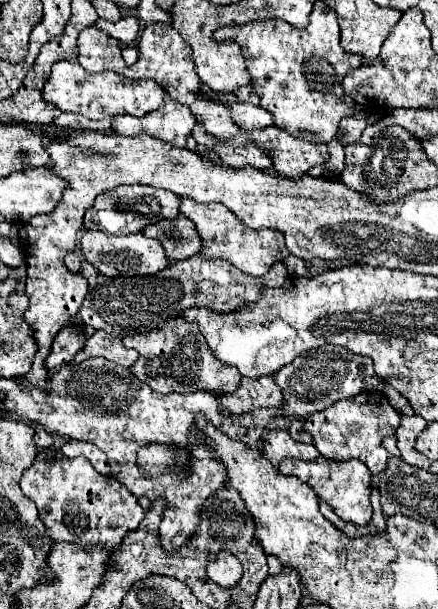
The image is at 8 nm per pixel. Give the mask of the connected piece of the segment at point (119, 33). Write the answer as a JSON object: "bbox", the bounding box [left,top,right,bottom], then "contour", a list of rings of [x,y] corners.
{"bbox":[95,16,139,44],"contour":[[[125,16],[121,18],[119,22],[105,22],[105,20],[97,20],[95,22],[97,28],[101,28],[103,32],[107,32],[109,36],[113,36],[115,40],[123,42],[123,44],[133,44],[135,38],[137,38],[137,32],[139,32],[139,24],[137,24],[137,18],[135,16]]]}

